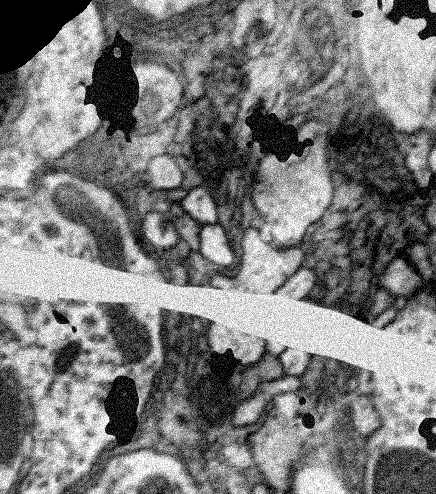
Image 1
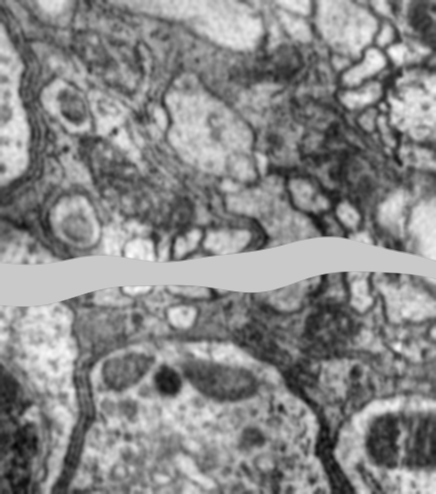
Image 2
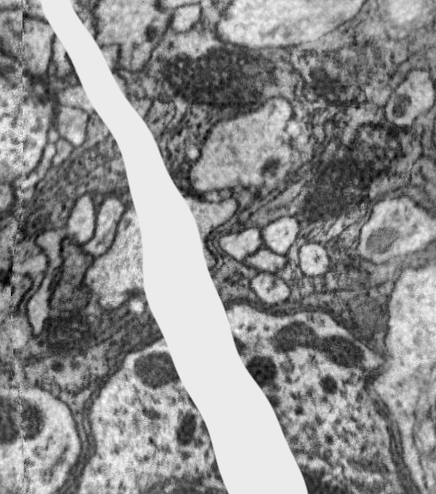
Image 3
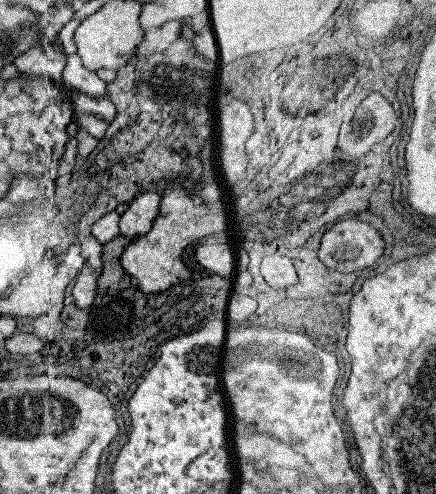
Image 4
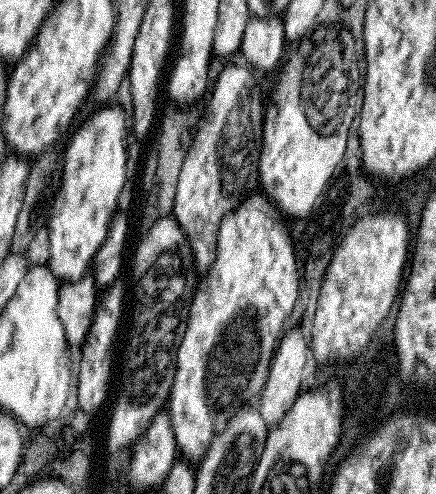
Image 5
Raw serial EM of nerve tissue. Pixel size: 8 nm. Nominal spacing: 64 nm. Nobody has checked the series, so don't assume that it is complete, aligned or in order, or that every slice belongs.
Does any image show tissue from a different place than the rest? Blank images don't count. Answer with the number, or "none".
5

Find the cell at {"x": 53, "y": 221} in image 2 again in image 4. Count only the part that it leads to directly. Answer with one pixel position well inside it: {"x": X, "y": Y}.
{"x": 351, "y": 246}

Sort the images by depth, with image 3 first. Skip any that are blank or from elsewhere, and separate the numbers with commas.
3, 1, 4, 2

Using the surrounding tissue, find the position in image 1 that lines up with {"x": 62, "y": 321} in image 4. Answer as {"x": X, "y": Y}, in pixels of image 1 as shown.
{"x": 234, "y": 440}

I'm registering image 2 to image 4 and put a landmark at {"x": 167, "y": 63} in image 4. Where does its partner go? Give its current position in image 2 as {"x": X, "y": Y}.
{"x": 280, "y": 46}

